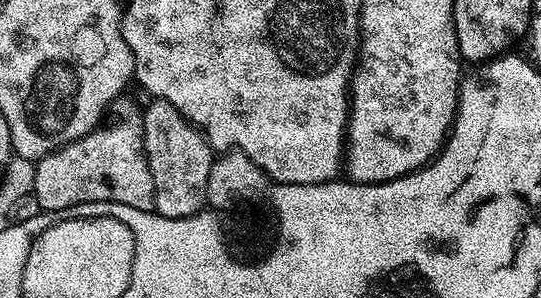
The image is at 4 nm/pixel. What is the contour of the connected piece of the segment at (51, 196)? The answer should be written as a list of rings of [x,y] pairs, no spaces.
[[[122,95],[111,102],[101,124],[87,135],[36,162],[34,193],[41,211],[60,215],[88,201],[110,201],[154,212],[155,191],[143,139],[145,114],[140,104],[127,98]]]

